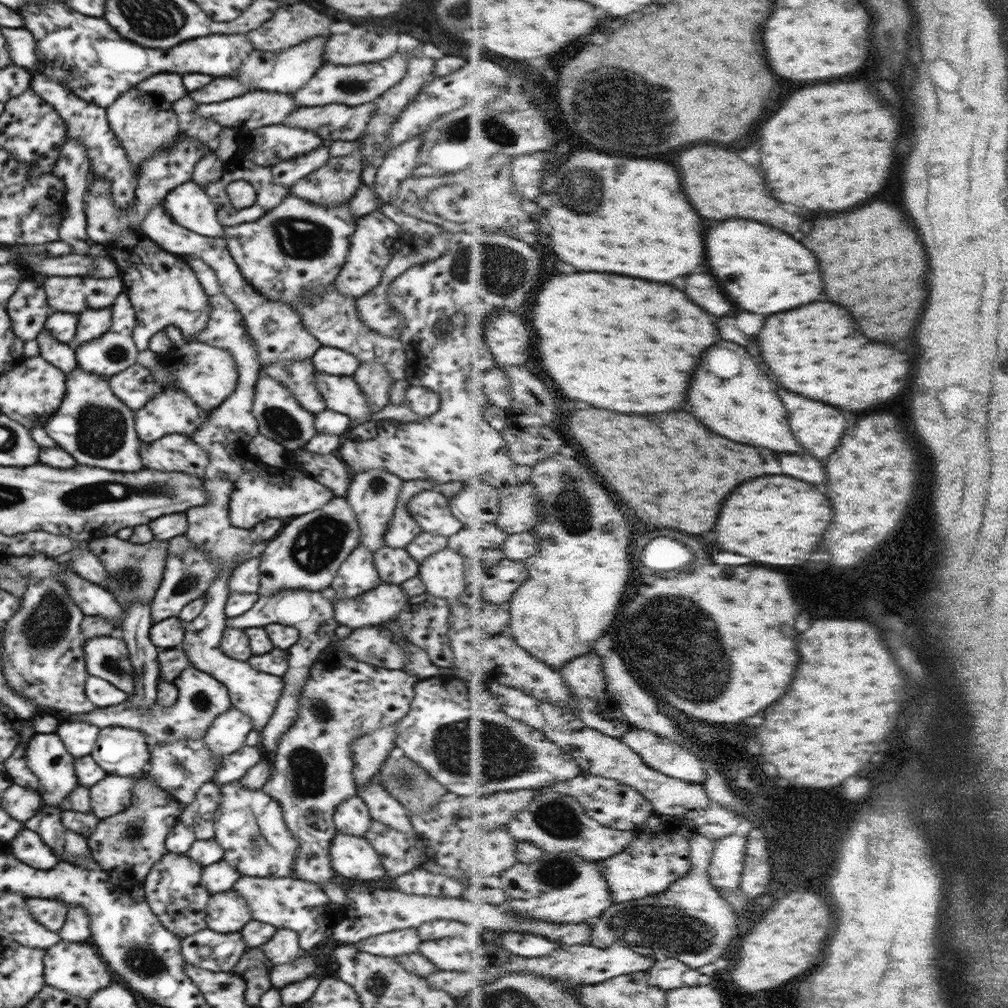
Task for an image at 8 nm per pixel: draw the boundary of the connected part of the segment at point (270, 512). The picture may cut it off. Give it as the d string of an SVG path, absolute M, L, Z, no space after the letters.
M246 458L244 471L234 484L234 494L228 502L230 522L238 528L252 528L256 522L266 518L299 517L319 510L335 497L334 491L306 476L300 470L275 468L260 460Z

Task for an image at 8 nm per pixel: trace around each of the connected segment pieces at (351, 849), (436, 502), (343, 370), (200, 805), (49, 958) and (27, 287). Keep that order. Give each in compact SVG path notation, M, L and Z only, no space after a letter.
M337 831L330 843L332 869L340 876L356 880L376 880L386 875L380 855L365 836Z
M442 488L420 491L418 495L412 495L408 501L408 512L412 514L412 518L418 522L423 532L432 533L438 536L449 537L456 534L464 527L450 510L450 497L446 496Z
M321 346L310 358L320 373L352 377L361 365L350 351L340 348Z
M213 781L204 784L197 793L192 804L182 810L181 822L192 828L196 839L214 837L214 822L218 815L218 806L222 802L221 786Z
M60 941L58 944L45 950L44 954L44 982L54 988L64 990L72 996L82 999L90 999L94 992L106 987L112 980L106 962L100 958L98 949L90 941L68 942Z
M26 277L18 284L6 306L13 331L24 342L38 337L46 319L52 313L47 304L45 290L39 285L39 281Z

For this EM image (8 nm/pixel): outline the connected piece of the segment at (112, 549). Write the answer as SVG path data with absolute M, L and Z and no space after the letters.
M112 535L91 539L88 541L88 548L104 563L108 573L108 584L104 588L116 596L122 610L128 609L130 603L134 601L151 601L154 598L166 568L164 564L168 556L168 541L153 538L144 544L132 544Z

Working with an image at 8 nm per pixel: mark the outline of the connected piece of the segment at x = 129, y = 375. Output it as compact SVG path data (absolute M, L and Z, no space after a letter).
M136 362L108 378L114 395L133 411L144 408L162 388L149 368Z

